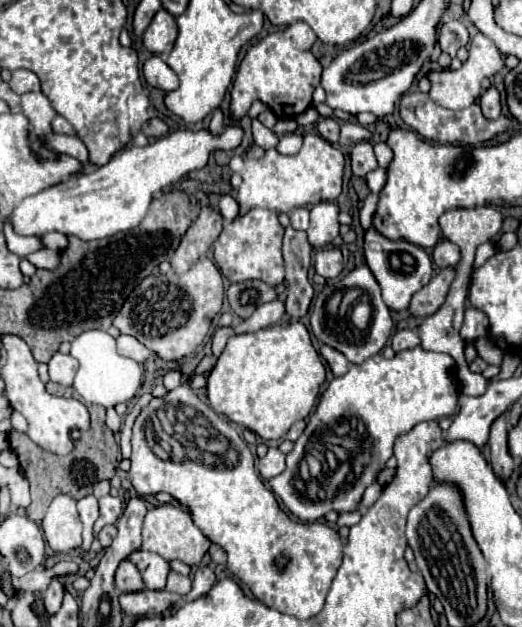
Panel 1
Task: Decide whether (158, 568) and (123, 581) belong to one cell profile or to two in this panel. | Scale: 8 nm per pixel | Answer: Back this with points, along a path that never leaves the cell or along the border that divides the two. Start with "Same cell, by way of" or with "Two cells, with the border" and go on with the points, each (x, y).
Two cells, with the border (127, 559), (139, 569), (146, 589)

